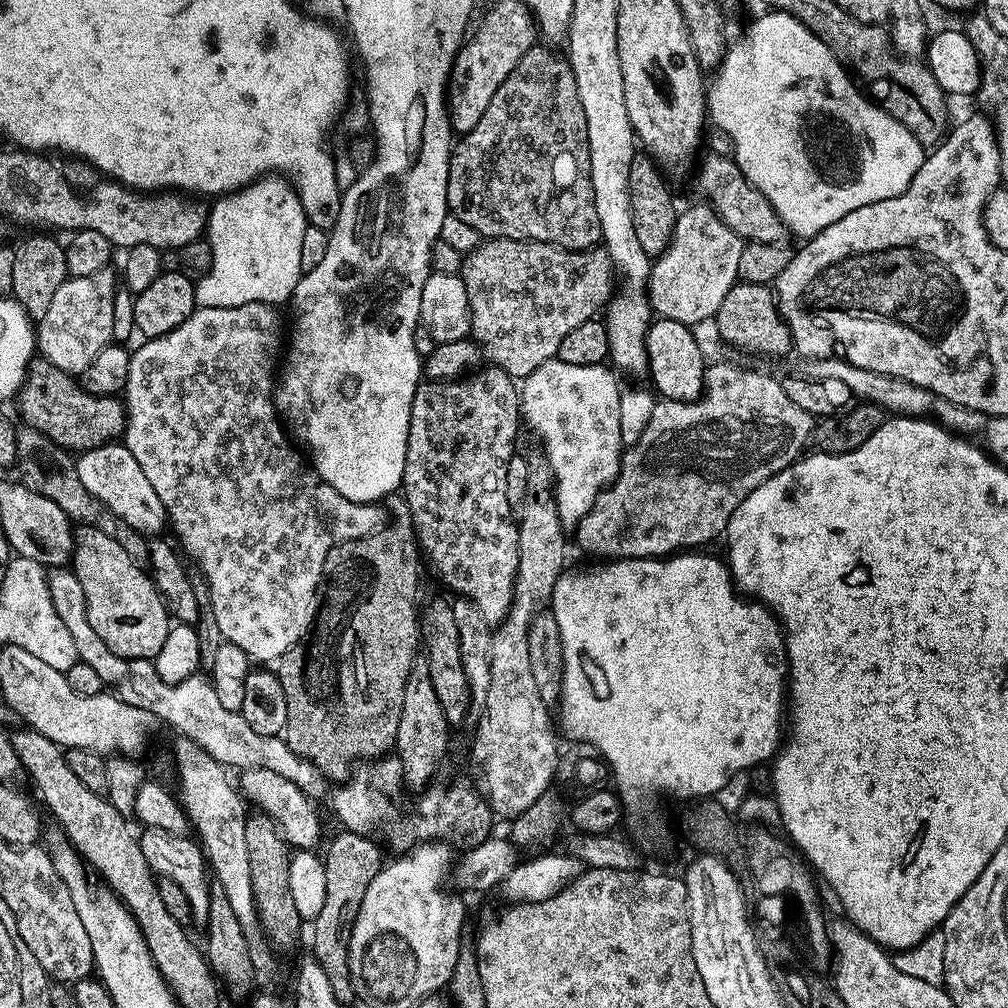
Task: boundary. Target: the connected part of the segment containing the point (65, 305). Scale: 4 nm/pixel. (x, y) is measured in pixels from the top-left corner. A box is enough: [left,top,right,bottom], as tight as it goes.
[35,267,118,374]

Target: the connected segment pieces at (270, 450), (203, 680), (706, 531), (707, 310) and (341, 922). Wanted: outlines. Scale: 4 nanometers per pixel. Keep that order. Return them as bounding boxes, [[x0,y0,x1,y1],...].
[[122,304,386,662],[48,566,328,800],[574,364,814,560],[646,203,745,326],[311,830,386,1006]]

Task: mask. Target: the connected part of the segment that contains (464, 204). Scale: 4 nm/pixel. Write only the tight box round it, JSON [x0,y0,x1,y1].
[448,47,601,250]

